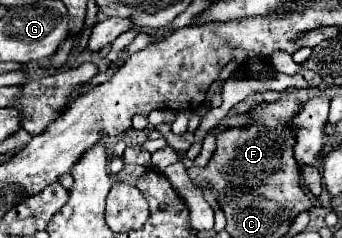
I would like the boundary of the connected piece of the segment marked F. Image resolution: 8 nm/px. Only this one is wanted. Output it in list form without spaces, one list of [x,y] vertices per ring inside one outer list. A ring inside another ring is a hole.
[[[284,96],[278,102],[262,102],[254,106],[248,112],[248,116],[254,118],[254,124],[222,130],[216,136],[216,150],[208,166],[192,166],[186,170],[192,184],[200,190],[210,186],[218,206],[222,206],[222,200],[226,200],[230,192],[260,192],[260,196],[282,204],[282,208],[290,212],[290,220],[294,220],[300,212],[310,212],[312,202],[300,184],[300,166],[294,160],[296,136],[294,128],[290,126],[294,114],[300,112],[300,106],[300,98],[294,96]]]

